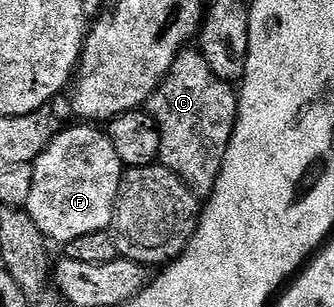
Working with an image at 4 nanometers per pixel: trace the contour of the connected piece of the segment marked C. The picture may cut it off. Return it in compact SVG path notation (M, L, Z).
M183 51L147 102L148 112L161 130L160 164L178 174L198 198L212 194L221 174L229 141L237 125L239 93L215 75L204 52Z

